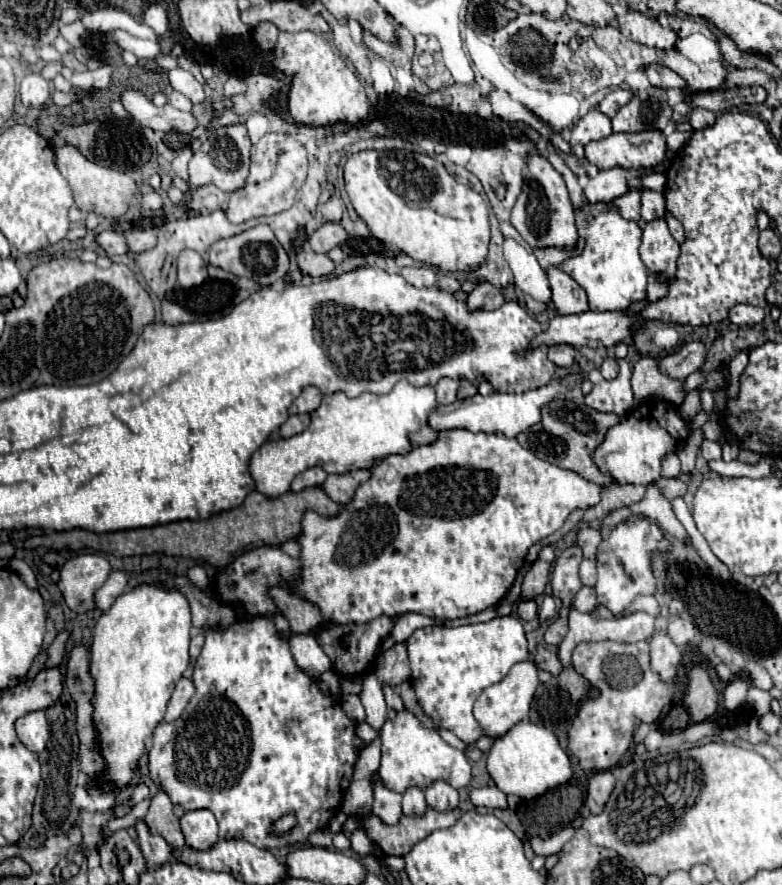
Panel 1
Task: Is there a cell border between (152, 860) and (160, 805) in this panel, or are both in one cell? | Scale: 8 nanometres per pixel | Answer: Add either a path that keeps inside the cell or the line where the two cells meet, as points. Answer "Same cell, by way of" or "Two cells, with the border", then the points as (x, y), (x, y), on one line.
Two cells, with the border (144, 821), (147, 824), (149, 831), (153, 835), (163, 837), (163, 839), (165, 839), (165, 841), (168, 841), (169, 845), (172, 845), (174, 848)

